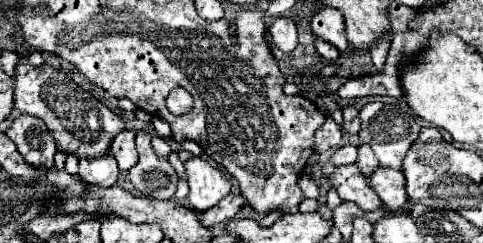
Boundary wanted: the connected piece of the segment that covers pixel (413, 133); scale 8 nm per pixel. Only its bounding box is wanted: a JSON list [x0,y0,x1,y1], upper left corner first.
[358,102,420,170]

